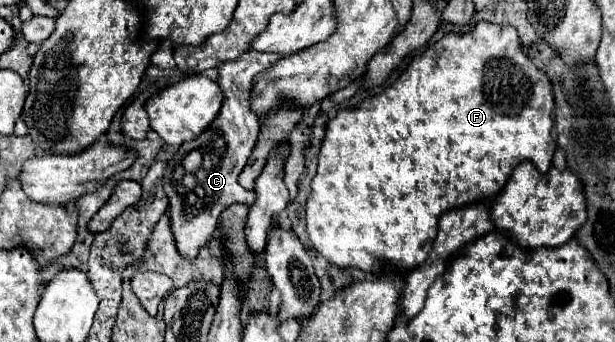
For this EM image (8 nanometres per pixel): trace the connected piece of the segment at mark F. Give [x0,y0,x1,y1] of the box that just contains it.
[306,22,558,274]

